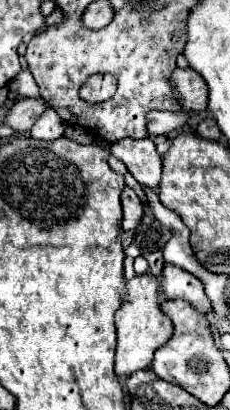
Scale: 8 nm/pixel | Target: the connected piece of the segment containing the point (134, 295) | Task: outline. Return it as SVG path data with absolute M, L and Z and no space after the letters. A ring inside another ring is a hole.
M136 275L126 283L126 293L122 297L122 305L116 311L116 365L114 371L118 377L130 375L138 369L146 369L152 363L152 355L162 343L166 343L172 335L172 321L162 315L158 303L158 287L160 279L154 275Z

